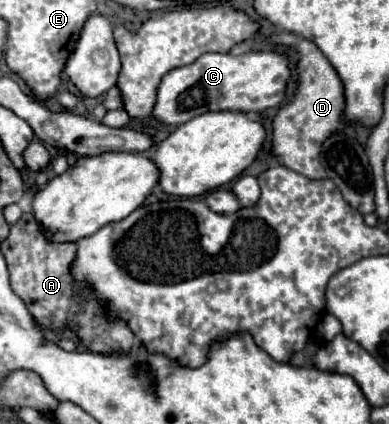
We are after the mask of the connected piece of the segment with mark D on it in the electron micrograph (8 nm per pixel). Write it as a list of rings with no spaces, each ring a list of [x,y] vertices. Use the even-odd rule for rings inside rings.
[[[276,33],[270,37],[270,41],[290,45],[300,55],[298,91],[296,91],[294,101],[284,105],[274,117],[272,153],[288,169],[294,169],[294,171],[298,171],[310,179],[324,179],[326,173],[320,165],[322,143],[326,141],[328,135],[340,131],[346,125],[346,119],[344,119],[344,109],[346,109],[344,85],[342,85],[336,69],[330,65],[330,61],[322,55],[322,51],[312,41],[306,41],[294,33]]]

